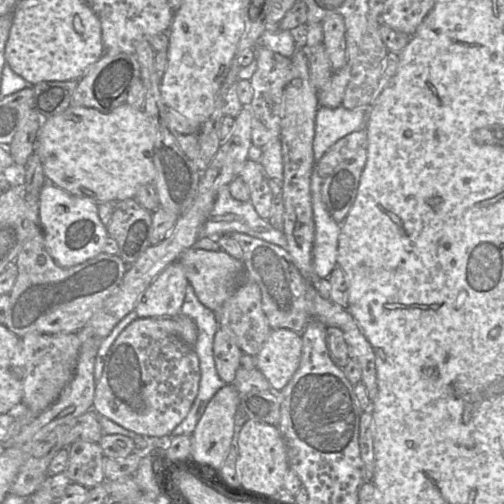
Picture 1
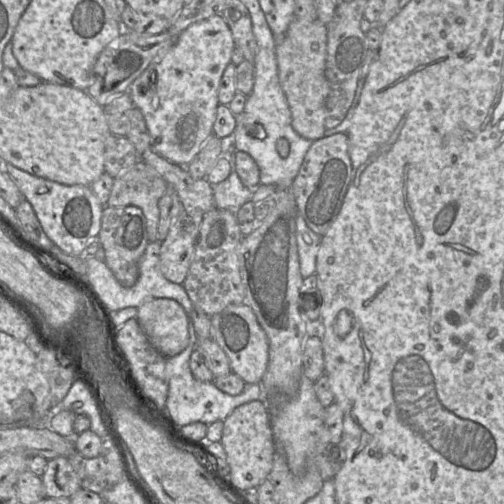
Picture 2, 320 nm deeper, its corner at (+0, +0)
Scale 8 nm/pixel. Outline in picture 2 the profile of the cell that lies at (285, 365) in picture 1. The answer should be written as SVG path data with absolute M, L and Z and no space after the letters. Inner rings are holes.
M244 304L228 305L221 313L213 315L210 321L210 338L227 355L232 373L238 375L247 384L259 384L267 370L269 345L251 308Z

